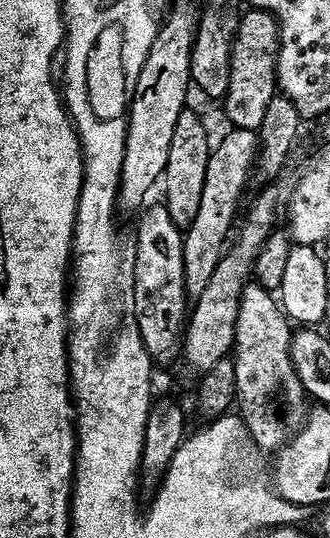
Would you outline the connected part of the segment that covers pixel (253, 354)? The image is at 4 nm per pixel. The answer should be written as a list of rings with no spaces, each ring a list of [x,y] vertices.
[[[247,284],[240,296],[240,312],[236,316],[232,351],[234,392],[240,417],[255,446],[263,452],[281,450],[306,422],[308,395],[292,364],[291,333],[291,323],[282,313],[279,299],[260,285]]]

